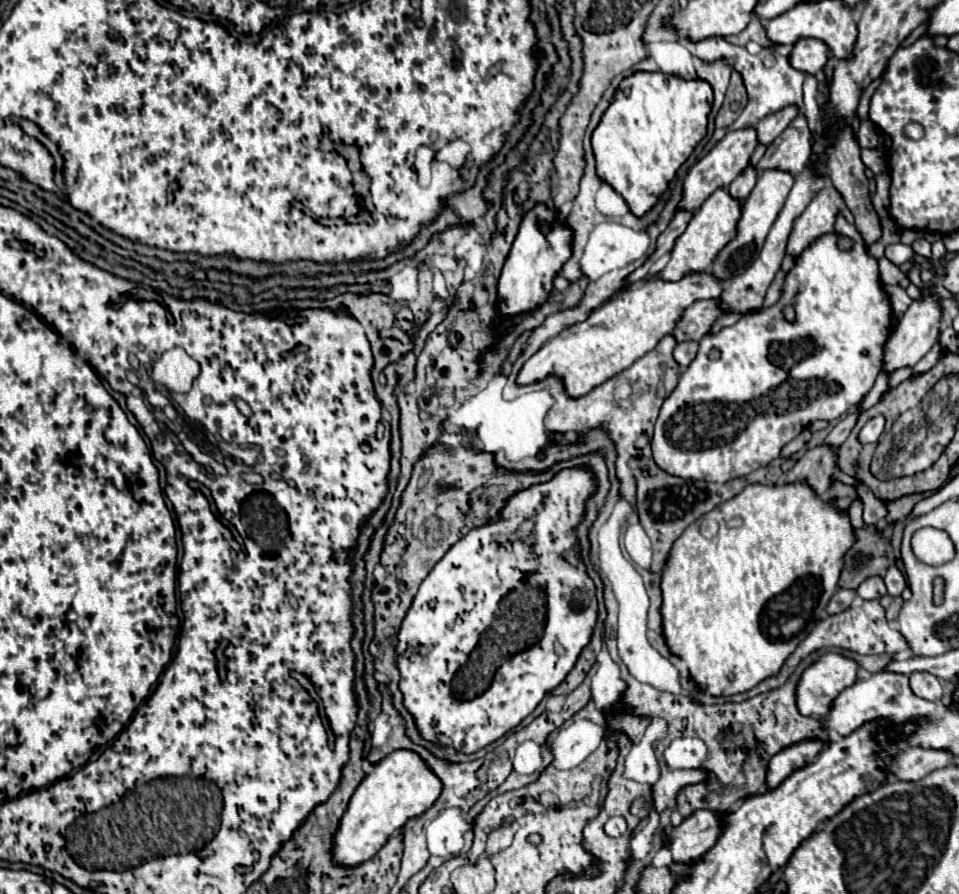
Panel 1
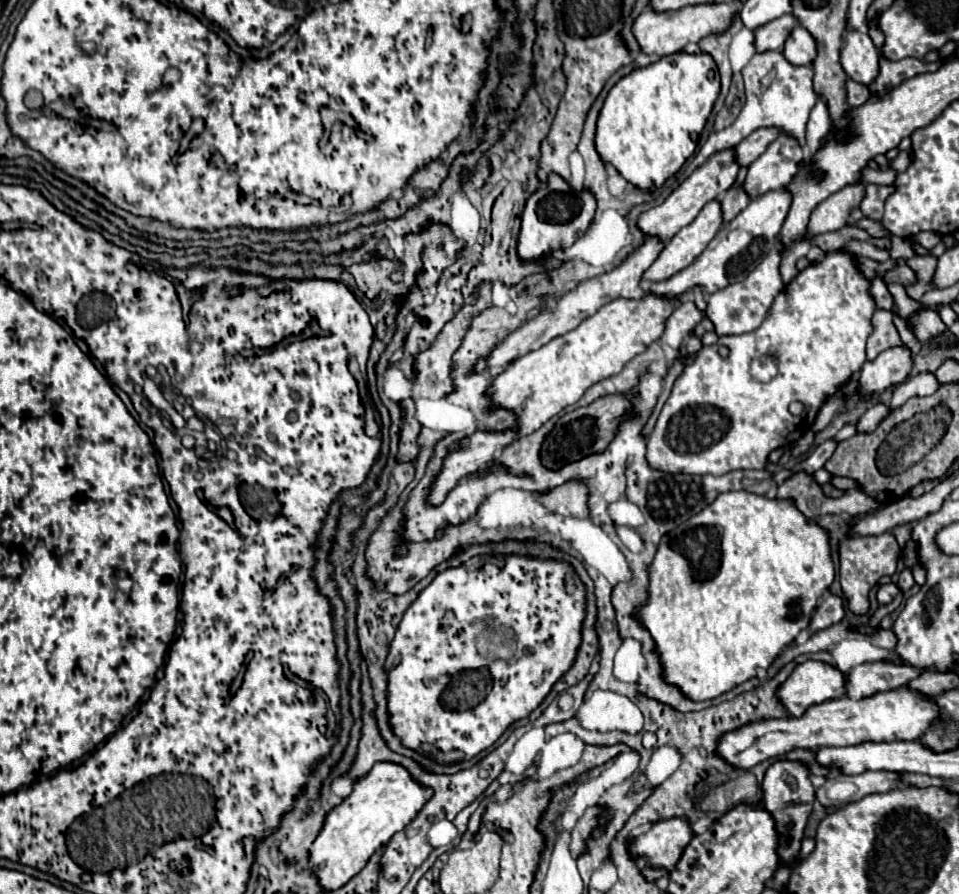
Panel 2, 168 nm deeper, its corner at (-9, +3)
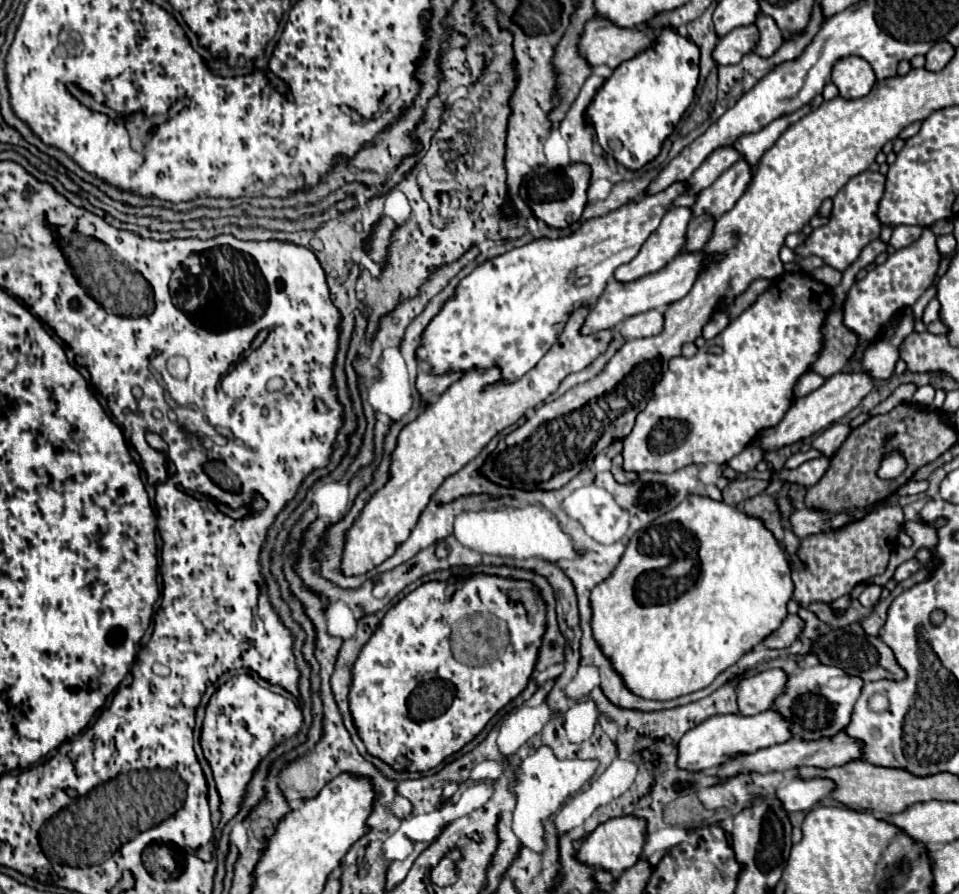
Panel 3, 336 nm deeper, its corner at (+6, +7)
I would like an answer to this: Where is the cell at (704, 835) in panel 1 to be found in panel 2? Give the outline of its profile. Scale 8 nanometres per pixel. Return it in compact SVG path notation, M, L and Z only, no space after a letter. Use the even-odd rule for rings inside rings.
M663 819L655 823L649 833L633 839L631 853L635 857L647 857L651 867L665 867L671 871L693 837L695 833L687 819Z

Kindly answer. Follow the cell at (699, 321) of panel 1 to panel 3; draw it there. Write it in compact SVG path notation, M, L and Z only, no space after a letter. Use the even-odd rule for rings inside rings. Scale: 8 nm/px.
M652 309L652 311L638 313L638 315L624 319L624 323L620 325L620 335L624 339L652 337L652 335L658 335L662 331L662 325L664 325L664 315L656 309Z

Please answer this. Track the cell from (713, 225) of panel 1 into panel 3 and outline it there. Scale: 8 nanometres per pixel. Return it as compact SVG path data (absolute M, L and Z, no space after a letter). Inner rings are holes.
M670 207L658 229L644 241L638 255L614 271L614 279L620 283L630 283L668 265L680 253L680 243L684 243L684 227L690 217L688 207Z

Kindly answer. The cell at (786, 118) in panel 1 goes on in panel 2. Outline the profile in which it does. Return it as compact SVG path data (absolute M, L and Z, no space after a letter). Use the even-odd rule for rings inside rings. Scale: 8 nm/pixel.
M761 127L759 131L753 131L739 147L735 147L739 165L751 165L767 147L781 135L779 127Z

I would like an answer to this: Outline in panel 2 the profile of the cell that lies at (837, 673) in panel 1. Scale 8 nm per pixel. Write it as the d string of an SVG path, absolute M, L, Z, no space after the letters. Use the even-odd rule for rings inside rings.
M805 661L795 667L791 677L779 687L777 697L793 717L801 717L811 705L845 695L847 673L831 663Z

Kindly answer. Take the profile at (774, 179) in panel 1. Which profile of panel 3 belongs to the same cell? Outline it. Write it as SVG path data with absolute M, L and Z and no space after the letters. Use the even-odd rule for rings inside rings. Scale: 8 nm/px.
M696 253L696 255L678 255L672 263L668 263L668 267L646 275L644 279L638 279L636 283L620 283L616 279L610 279L604 293L600 295L600 299L596 301L596 305L590 309L580 333L582 335L590 335L602 329L610 329L620 325L628 315L636 315L636 313L644 313L650 309L664 309L666 305L682 299L694 285L696 281L696 273L702 271L702 259L704 253Z

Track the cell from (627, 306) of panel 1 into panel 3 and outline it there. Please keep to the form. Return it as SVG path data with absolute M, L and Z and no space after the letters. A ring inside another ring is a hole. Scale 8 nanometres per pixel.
M584 307L584 311L570 315L568 327L564 327L560 339L550 347L544 359L540 359L540 363L528 371L524 379L520 379L520 383L508 383L508 387L488 387L496 375L476 375L476 371L472 371L472 375L462 375L456 383L452 383L434 403L426 405L424 411L400 431L396 449L390 457L392 463L386 485L368 499L352 527L344 533L340 561L340 571L344 575L366 575L370 569L392 557L396 547L408 539L420 513L448 475L454 475L472 461L494 435L514 425L528 407L536 407L552 395L566 375L582 371L588 363L592 363L592 359L596 359L596 355L606 351L612 331L580 335L580 323L584 323L584 315L588 315L588 311L590 307Z

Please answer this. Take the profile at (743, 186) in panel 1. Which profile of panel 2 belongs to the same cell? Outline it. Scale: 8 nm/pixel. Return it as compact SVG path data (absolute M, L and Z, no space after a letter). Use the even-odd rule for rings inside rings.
M731 187L725 195L723 195L723 219L725 223L729 223L731 219L735 219L739 215L739 211L743 211L749 203L749 195L745 193L745 189L739 187Z

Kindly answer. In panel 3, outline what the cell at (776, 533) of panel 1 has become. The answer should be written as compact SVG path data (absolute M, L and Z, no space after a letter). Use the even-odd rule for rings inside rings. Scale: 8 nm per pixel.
M692 495L684 499L676 509L662 515L656 523L648 525L646 529L640 529L632 535L632 539L626 545L626 551L620 559L620 563L614 567L608 579L598 583L590 591L590 607L592 607L592 637L600 651L610 659L612 669L622 677L624 685L642 699L658 699L668 701L676 699L680 695L698 691L708 687L718 673L734 665L744 653L752 651L758 643L762 643L770 633L774 633L780 623L786 619L786 603L792 597L792 579L790 579L790 567L786 551L776 543L774 535L760 523L760 519L748 519L738 507L730 507L722 501L712 501L708 497Z

